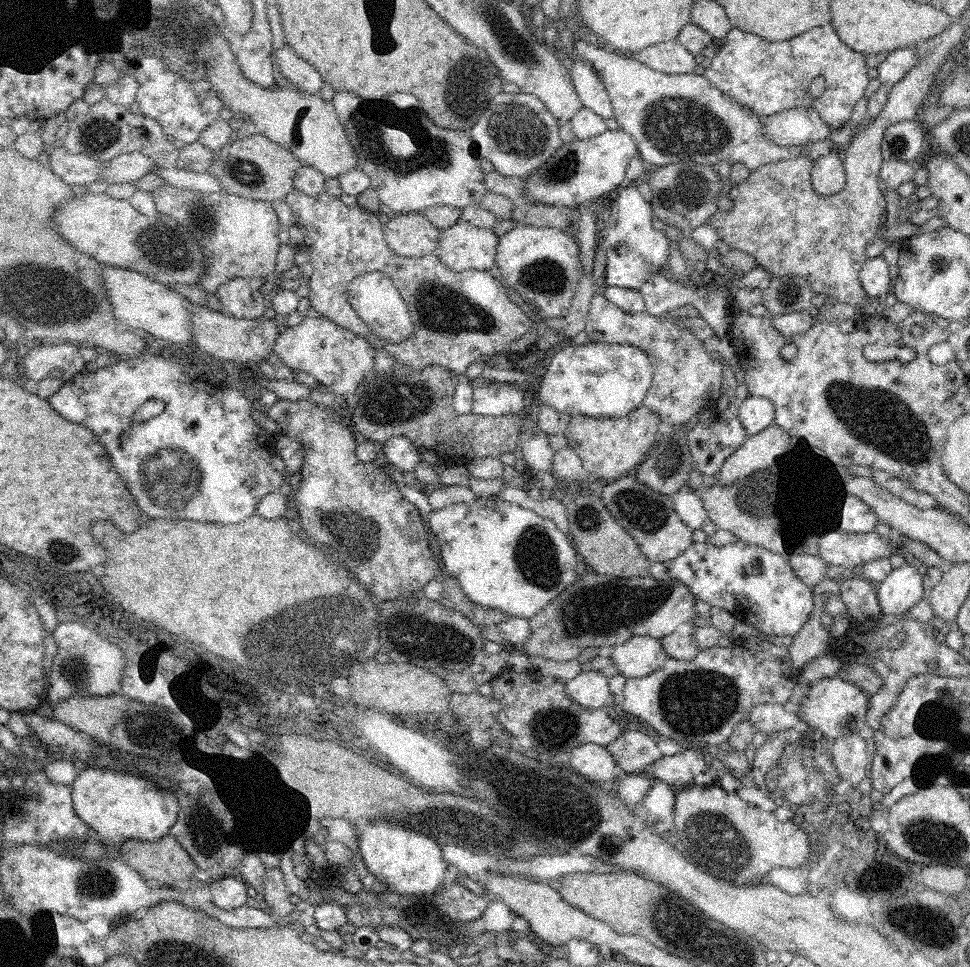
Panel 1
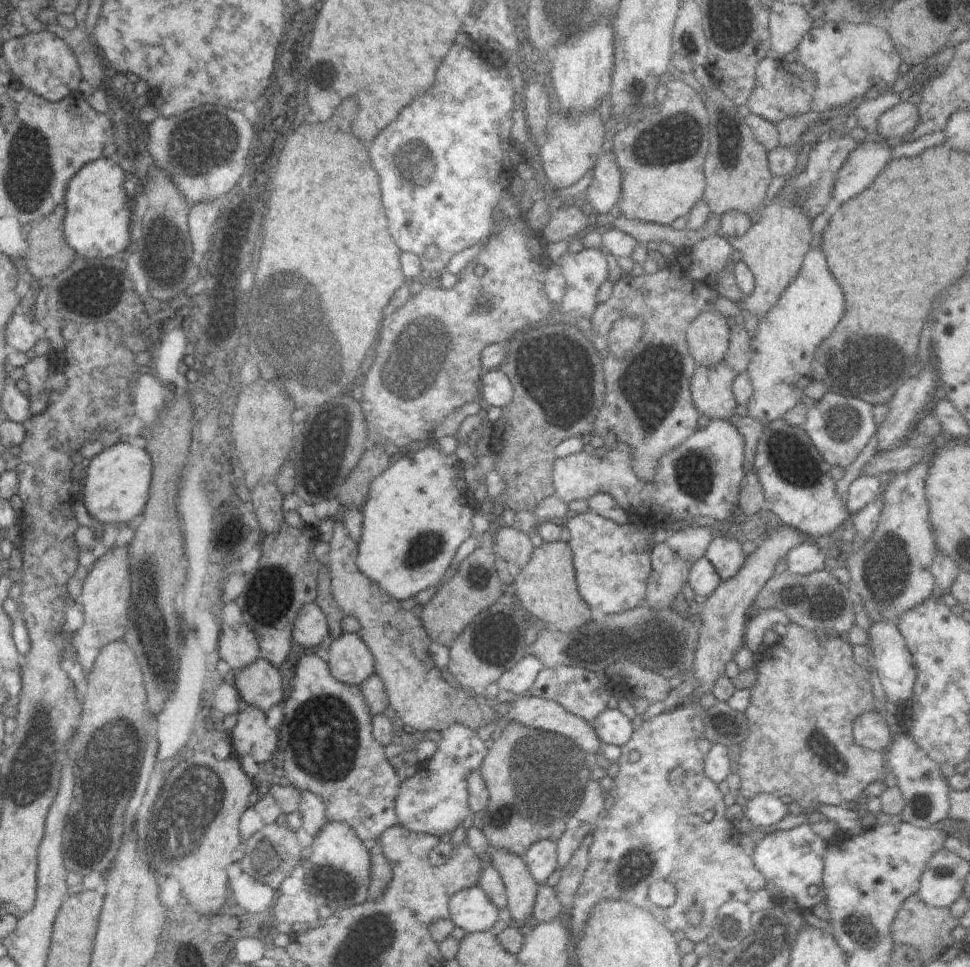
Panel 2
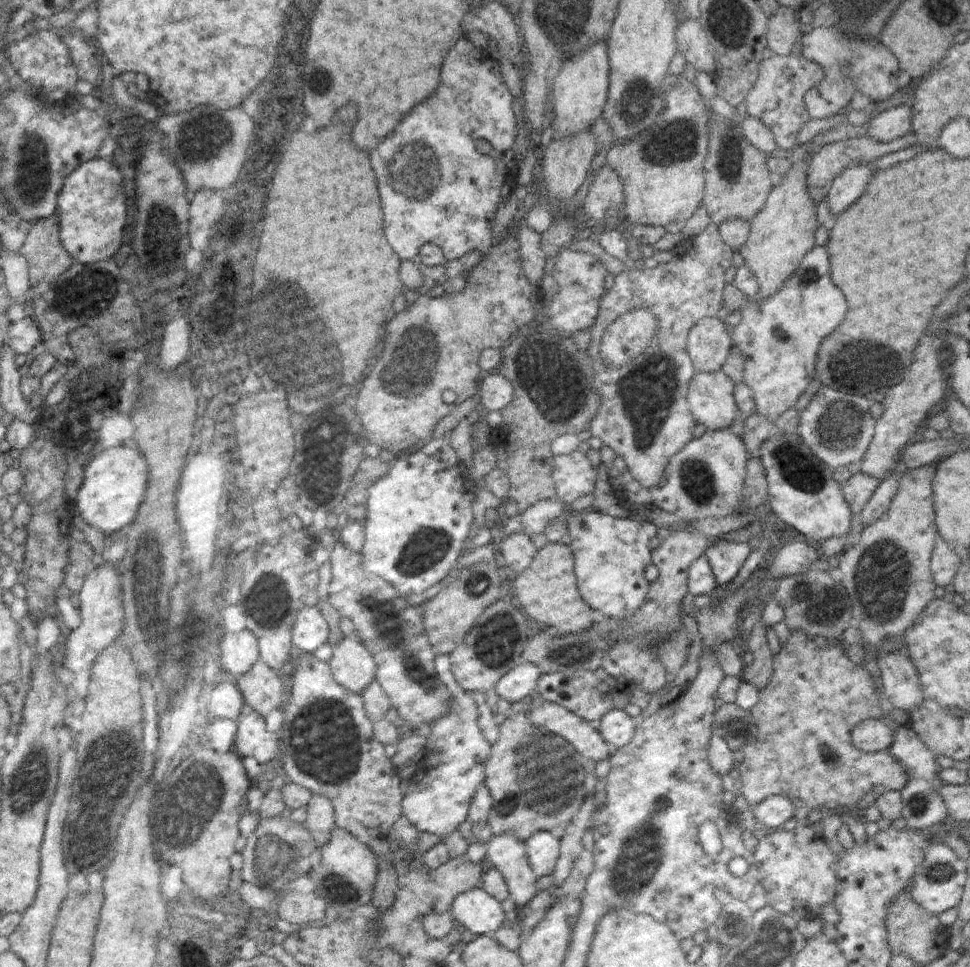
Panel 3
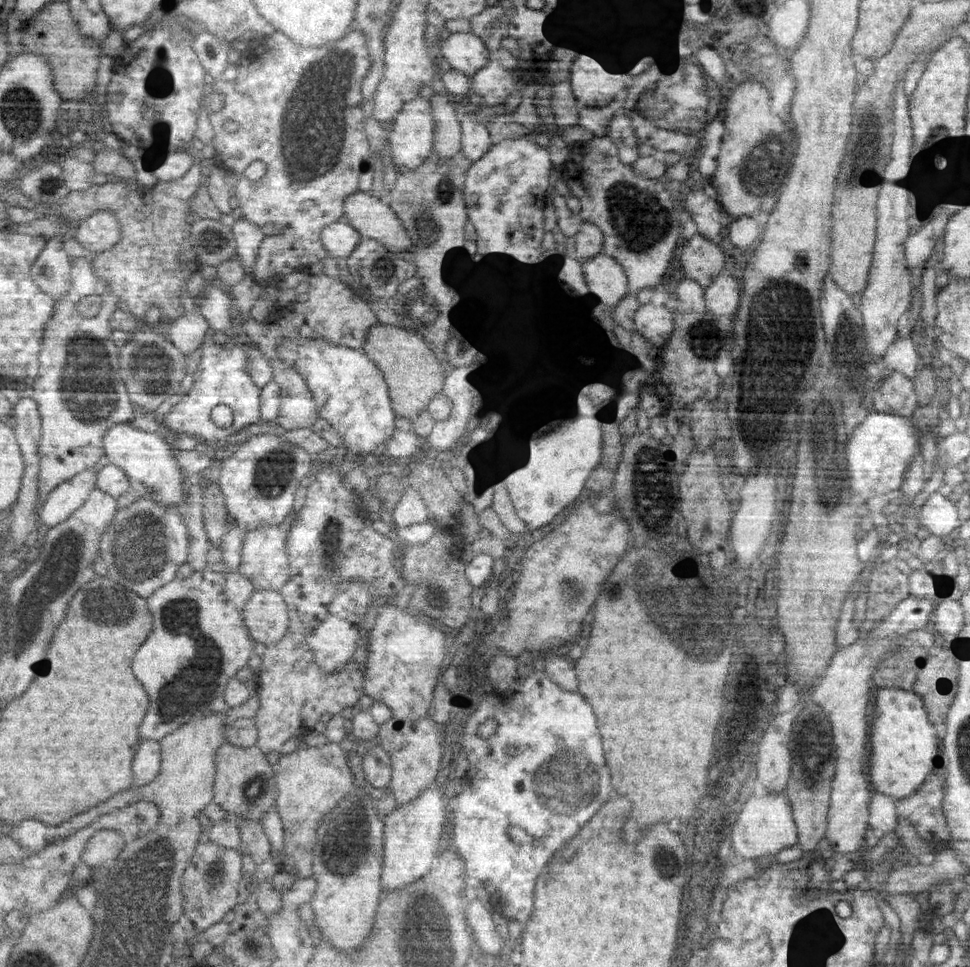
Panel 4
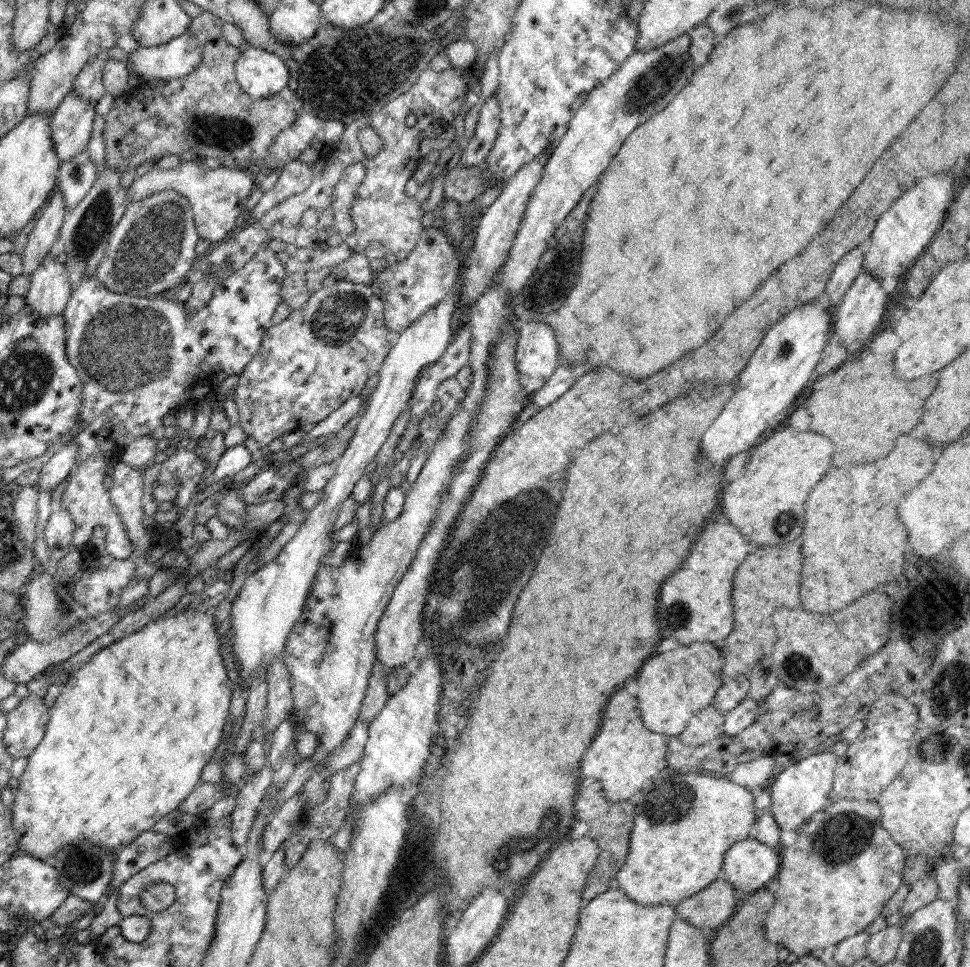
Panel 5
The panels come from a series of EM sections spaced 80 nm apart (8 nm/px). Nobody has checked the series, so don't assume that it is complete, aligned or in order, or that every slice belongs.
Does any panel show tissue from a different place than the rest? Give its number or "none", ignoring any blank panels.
5

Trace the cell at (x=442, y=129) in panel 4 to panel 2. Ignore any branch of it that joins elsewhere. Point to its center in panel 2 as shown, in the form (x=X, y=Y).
(x=522, y=891)

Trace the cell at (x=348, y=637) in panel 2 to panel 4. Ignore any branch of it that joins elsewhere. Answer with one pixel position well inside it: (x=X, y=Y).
(x=605, y=281)

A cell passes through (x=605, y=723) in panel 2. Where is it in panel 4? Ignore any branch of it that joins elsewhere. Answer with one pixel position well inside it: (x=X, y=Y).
(x=340, y=239)

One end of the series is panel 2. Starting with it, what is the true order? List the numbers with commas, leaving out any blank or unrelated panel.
2, 3, 1, 4

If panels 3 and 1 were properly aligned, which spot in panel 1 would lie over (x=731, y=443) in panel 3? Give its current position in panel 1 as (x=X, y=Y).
(x=506, y=235)

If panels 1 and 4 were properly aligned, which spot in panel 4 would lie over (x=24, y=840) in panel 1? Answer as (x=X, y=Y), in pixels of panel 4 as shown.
(x=955, y=829)

